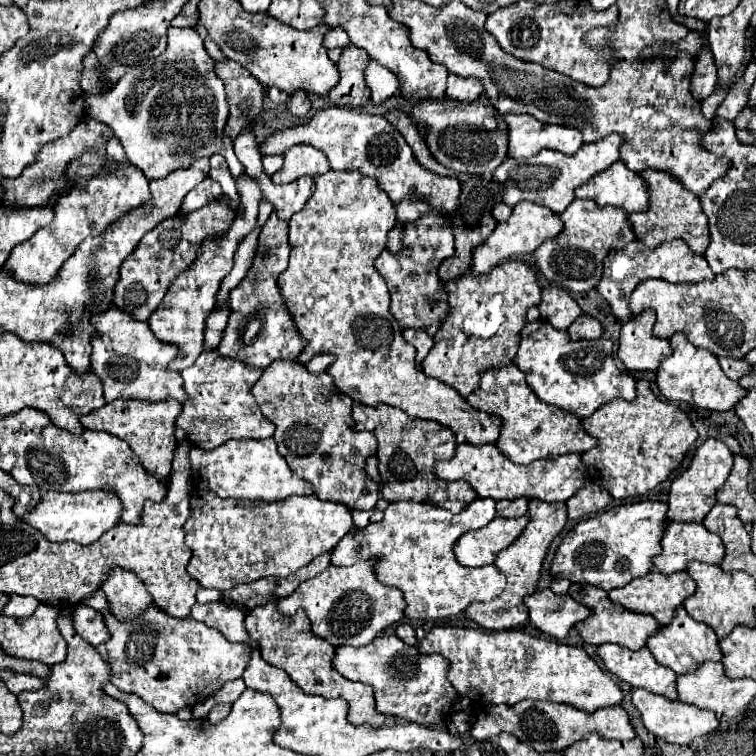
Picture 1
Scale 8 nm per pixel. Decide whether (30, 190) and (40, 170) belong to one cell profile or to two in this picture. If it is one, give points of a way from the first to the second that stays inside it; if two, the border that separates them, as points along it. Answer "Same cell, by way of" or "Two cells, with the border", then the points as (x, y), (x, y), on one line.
Same cell, by way of (37, 182)

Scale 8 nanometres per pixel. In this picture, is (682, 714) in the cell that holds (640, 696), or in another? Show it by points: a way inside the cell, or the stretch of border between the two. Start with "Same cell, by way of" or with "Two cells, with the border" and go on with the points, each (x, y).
Same cell, by way of (660, 712)

